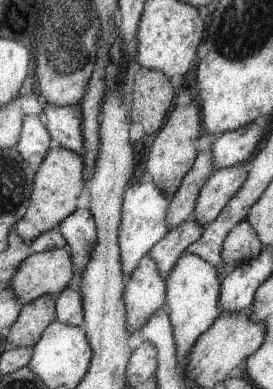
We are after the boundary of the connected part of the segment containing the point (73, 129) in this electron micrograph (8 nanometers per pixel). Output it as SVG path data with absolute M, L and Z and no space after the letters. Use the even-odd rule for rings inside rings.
M43 100L41 102L45 103L44 111L41 114L46 119L46 127L53 136L53 146L70 148L84 156L87 147L83 136L80 103L59 106L52 102Z

